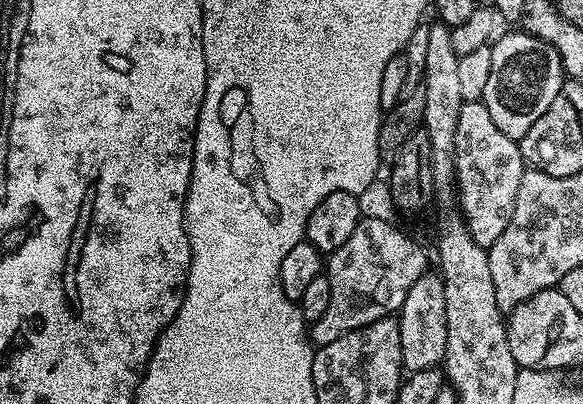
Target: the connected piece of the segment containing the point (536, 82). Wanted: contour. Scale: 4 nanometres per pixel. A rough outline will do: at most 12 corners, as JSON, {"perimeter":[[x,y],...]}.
{"perimeter":[[521,31],[490,45],[481,100],[520,139],[564,80],[556,47]]}

